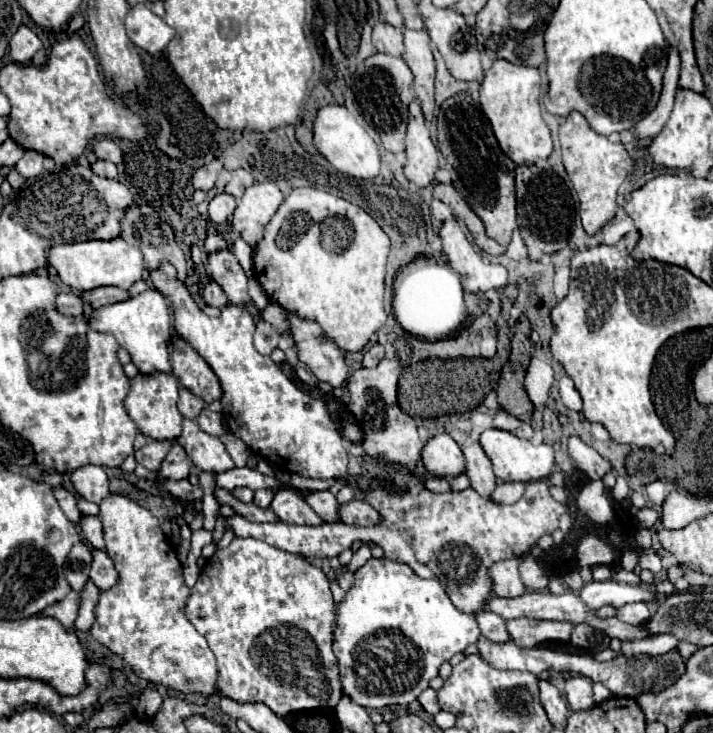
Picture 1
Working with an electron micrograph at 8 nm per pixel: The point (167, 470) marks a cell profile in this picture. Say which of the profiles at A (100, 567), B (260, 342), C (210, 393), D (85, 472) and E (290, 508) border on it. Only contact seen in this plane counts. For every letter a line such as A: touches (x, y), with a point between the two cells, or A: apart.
A: apart
B: apart
C: apart
D: apart
E: apart

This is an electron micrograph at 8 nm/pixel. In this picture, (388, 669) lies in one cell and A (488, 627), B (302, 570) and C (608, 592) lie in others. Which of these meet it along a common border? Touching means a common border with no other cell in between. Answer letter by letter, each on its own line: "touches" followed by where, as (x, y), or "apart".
A: touches (477, 624)
B: touches (333, 650)
C: apart

